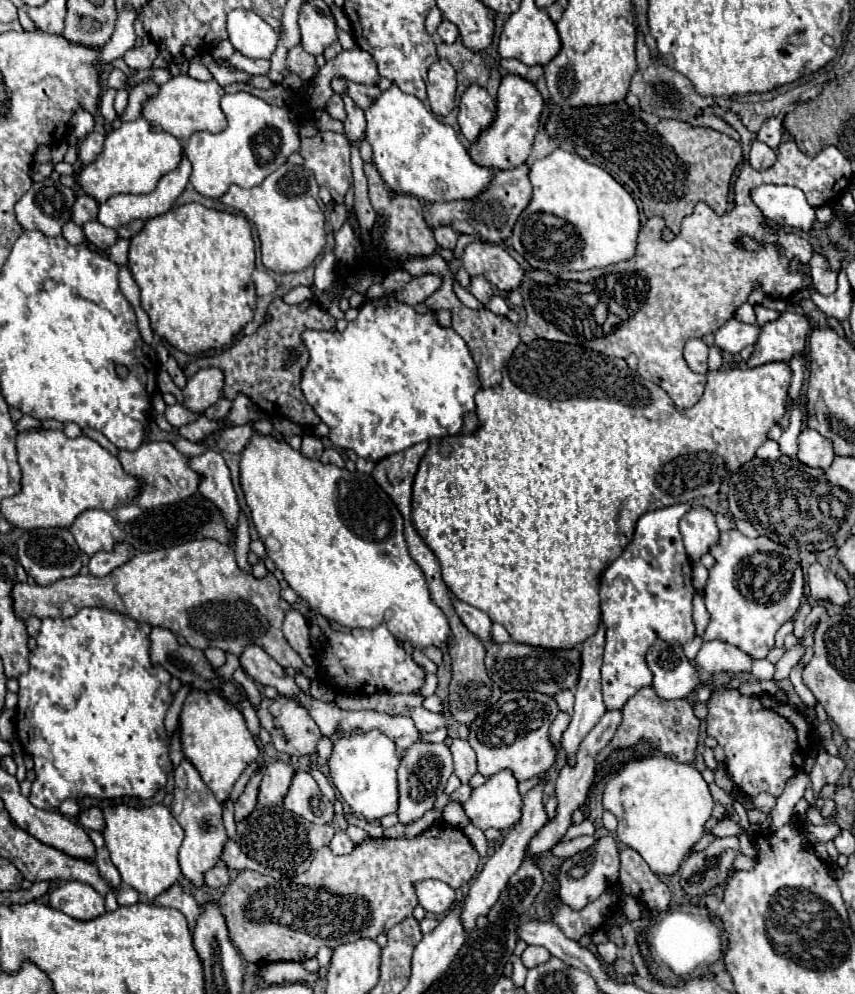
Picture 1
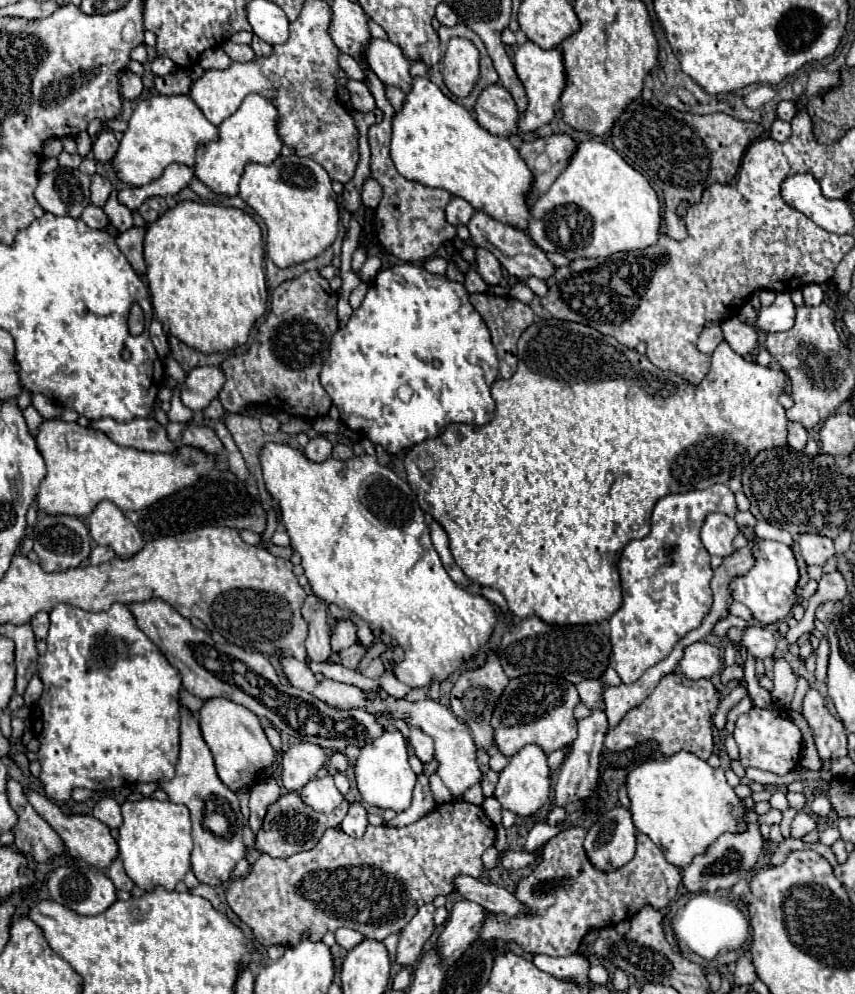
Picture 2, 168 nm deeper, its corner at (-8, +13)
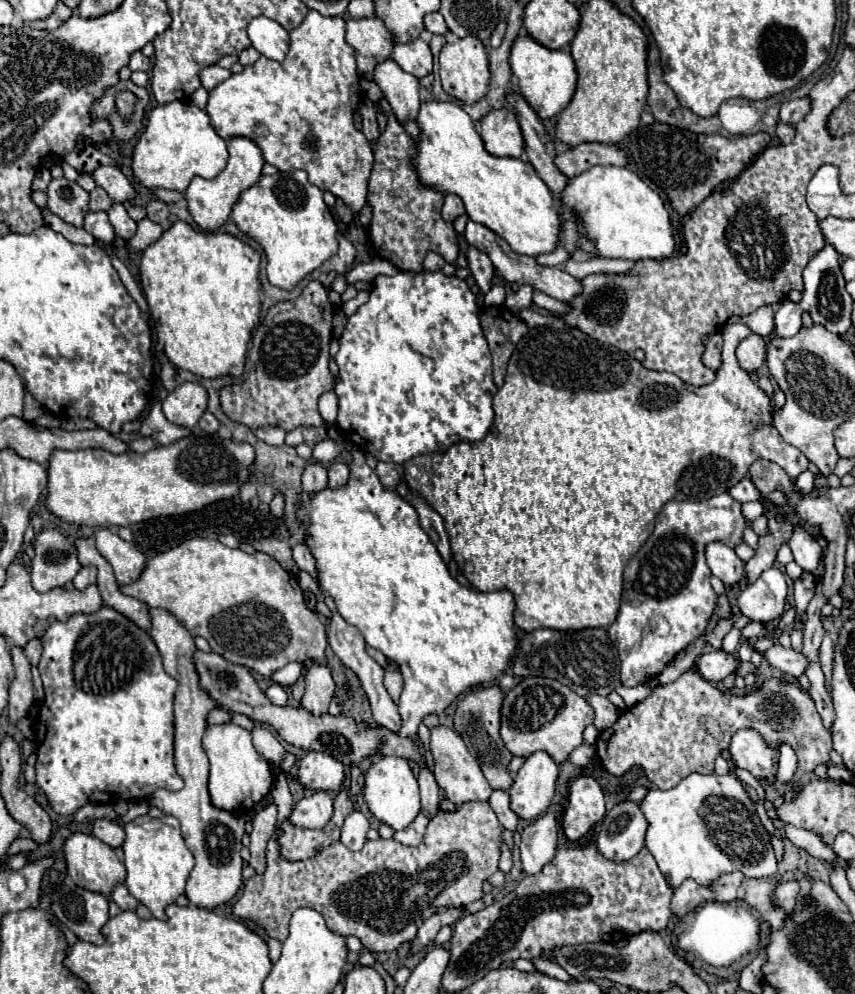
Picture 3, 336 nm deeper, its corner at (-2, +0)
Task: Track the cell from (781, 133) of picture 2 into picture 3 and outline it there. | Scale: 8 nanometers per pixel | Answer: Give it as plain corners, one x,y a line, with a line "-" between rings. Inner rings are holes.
779,122
779,124
777,124
777,136
779,136
781,144
789,144
789,142
793,140
793,136
795,136
795,128
793,128
791,124

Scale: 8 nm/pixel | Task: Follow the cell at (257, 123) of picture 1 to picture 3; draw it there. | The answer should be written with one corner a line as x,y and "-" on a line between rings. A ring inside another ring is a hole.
231,138
227,142
227,146
229,146
229,162
227,162
225,170
211,180
195,176
187,188
187,194
185,194
187,204
189,204
189,212
191,212
193,220
203,230
217,230
229,220
231,210
237,204
241,192
245,192
247,188
251,188
259,180
261,168
265,164
261,150
249,138

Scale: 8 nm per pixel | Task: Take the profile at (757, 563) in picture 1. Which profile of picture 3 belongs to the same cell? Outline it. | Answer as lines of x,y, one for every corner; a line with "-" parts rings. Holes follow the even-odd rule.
769,568
763,572
753,584
747,586
737,598
741,614
747,618
767,624
777,620
785,610
787,582
785,576
777,568

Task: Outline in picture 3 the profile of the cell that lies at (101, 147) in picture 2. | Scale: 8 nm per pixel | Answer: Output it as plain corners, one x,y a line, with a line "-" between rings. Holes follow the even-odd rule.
99,166
91,176
97,182
97,186
107,190
113,202
125,202
135,198
135,188
131,180
115,166

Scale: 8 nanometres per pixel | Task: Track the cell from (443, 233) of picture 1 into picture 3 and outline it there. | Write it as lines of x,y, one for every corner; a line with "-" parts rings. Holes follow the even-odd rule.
447,194
447,196
445,196
445,206
443,206
441,214
443,214
443,220
447,220
447,222
453,222
457,216
465,214
463,200
461,200
459,196
455,196
455,194

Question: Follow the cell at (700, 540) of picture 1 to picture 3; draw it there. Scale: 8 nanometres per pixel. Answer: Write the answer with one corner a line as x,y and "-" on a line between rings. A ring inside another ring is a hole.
711,542
707,546
707,564
713,572
713,576
717,576
725,586
733,586
737,584
745,572
743,572
743,560
735,554
733,548
721,544
721,542

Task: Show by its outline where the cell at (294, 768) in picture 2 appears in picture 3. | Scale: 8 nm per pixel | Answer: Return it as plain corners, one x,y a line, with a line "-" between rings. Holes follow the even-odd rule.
307,752
299,760
299,782
305,788
337,792
345,780
345,766
327,752

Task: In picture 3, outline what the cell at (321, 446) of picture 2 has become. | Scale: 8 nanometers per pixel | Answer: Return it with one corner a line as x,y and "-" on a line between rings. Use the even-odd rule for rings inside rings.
311,462
303,472
303,490
311,498
327,488
327,470
319,462

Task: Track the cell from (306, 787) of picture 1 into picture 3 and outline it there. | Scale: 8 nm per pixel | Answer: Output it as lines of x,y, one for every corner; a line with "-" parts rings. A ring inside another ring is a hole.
319,790
309,798
301,798
287,820
291,820
291,824
295,824
297,828
325,828
327,822
331,820
331,812
333,812
331,794

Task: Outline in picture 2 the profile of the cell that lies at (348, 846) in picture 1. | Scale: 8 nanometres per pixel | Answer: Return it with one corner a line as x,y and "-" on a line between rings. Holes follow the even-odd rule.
353,803
349,807
349,813
345,815
341,829
349,835
349,837
361,837
365,833
367,827
367,813
359,803

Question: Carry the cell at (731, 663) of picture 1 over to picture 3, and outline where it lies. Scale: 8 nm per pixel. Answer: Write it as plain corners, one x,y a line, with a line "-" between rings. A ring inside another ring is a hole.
773,644
767,652
763,652
763,656
769,660
771,666
775,666
781,672
791,674
795,678
805,674
805,670
809,666
809,660
805,658
803,652
797,652
793,648
783,648
781,644

